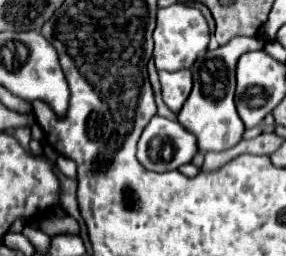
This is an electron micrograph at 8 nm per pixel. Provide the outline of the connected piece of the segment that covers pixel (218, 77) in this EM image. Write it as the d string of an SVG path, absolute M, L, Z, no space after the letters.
M234 37L228 45L222 45L216 51L206 51L192 65L194 87L192 87L192 93L188 95L182 111L178 113L178 123L186 131L194 133L194 137L198 139L200 151L224 151L242 141L246 127L244 127L242 119L238 117L236 105L234 105L234 87L236 87L234 69L236 69L238 57L252 49L262 49L262 39Z

